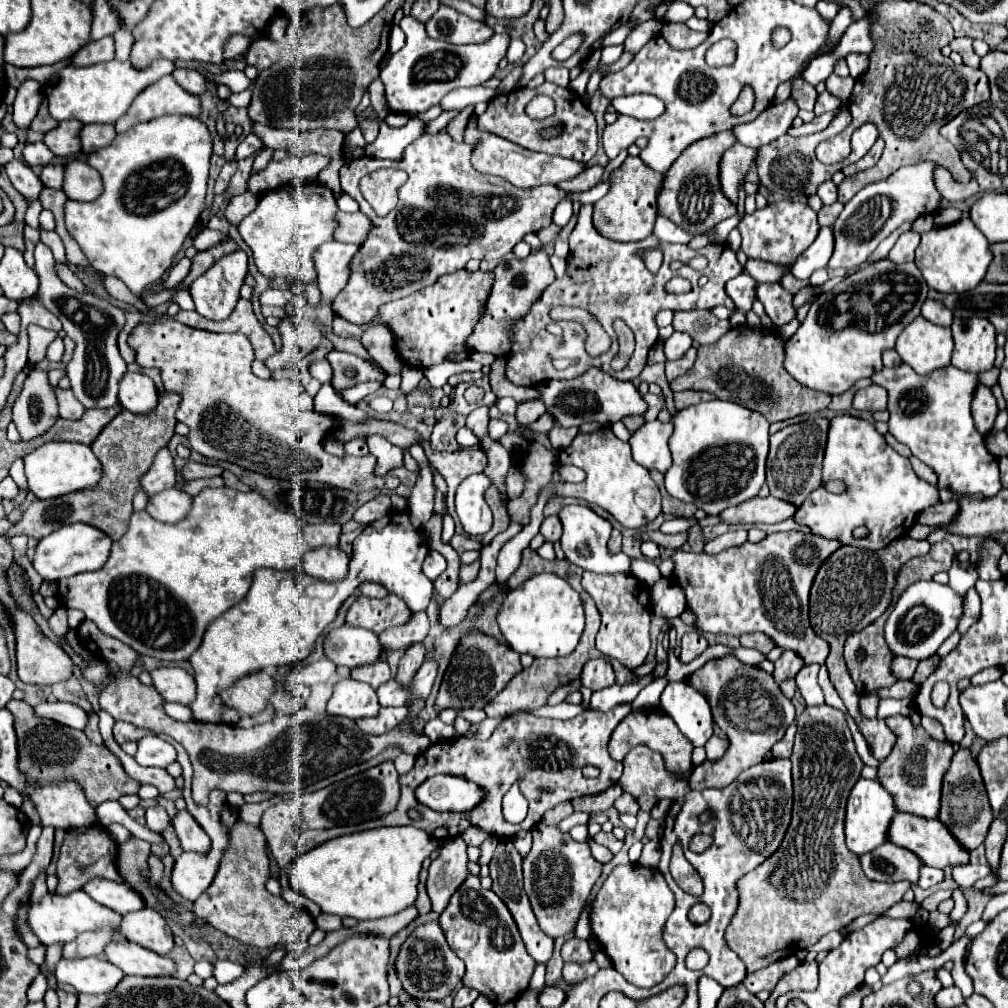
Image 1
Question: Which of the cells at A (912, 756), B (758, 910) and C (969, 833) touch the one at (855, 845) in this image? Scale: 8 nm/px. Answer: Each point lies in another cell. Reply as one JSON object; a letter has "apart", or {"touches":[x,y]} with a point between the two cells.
{"A":{"touches":[889,794]},"B":{"touches":[844,820]},"C":"apart"}

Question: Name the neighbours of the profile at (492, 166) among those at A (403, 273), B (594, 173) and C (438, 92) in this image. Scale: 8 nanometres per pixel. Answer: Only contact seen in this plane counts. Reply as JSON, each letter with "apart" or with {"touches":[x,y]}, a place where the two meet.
{"A":{"touches":[500,176]},"B":{"touches":[571,178]},"C":"apart"}

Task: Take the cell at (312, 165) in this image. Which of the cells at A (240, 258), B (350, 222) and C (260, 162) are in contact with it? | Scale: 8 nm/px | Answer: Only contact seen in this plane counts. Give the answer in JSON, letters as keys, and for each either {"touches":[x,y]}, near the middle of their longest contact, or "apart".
{"A":"apart","B":"apart","C":{"touches":[262,169]}}

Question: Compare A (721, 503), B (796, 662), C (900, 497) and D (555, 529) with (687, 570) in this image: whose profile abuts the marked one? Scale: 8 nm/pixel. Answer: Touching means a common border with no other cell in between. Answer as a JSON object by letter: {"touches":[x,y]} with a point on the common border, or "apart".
{"A":"apart","B":{"touches":[797,654]},"C":{"touches":[823,537]},"D":"apart"}

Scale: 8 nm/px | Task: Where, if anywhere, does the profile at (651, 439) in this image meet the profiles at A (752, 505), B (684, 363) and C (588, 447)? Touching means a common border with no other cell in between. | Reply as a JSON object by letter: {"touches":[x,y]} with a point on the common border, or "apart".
{"A":"apart","B":"apart","C":{"touches":[635,460]}}

